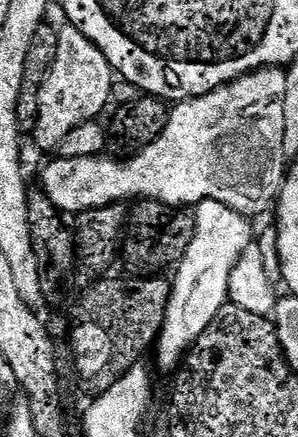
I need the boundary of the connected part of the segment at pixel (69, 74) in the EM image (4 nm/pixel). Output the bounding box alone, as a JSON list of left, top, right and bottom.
[34,27,114,150]

